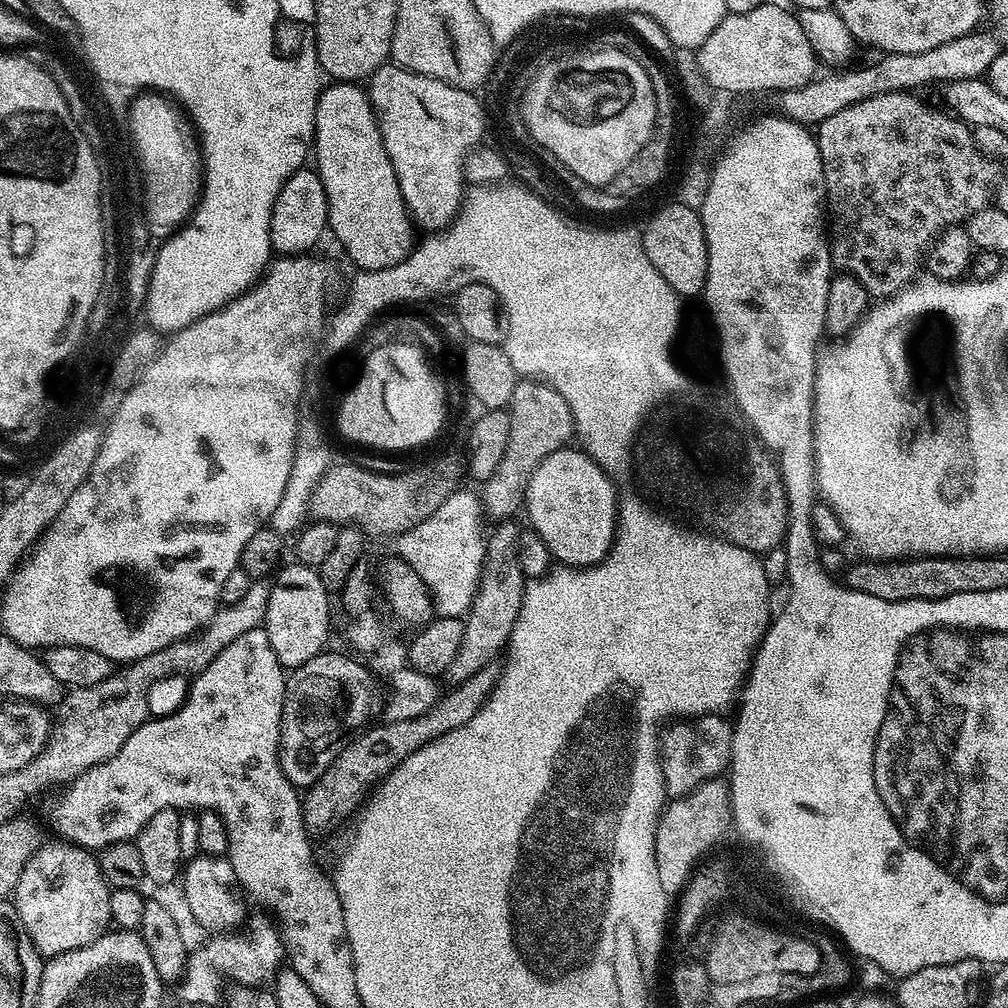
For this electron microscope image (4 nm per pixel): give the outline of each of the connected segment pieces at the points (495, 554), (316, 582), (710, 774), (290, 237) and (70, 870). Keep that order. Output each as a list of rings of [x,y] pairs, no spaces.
[[[504,518],[499,521],[500,524],[496,529],[489,531],[486,536],[488,546],[487,558],[484,560],[484,573],[480,576],[480,585],[476,591],[476,597],[472,605],[468,607],[466,613],[466,623],[464,633],[462,634],[462,646],[458,650],[458,654],[454,658],[454,662],[450,662],[446,673],[447,679],[452,679],[451,683],[457,685],[466,678],[470,678],[478,670],[482,670],[482,666],[493,663],[497,658],[496,655],[503,653],[508,646],[508,639],[512,636],[512,631],[516,625],[518,614],[522,610],[522,602],[524,601],[524,586],[526,578],[522,574],[522,566],[518,566],[518,538],[522,531],[521,525],[515,524],[516,520],[512,518]]]
[[[285,563],[271,581],[268,609],[262,625],[270,638],[270,646],[274,646],[274,654],[278,654],[278,662],[288,670],[302,666],[302,662],[310,662],[310,658],[325,651],[328,627],[332,624],[332,608],[328,605],[330,593],[319,571],[306,564],[291,563]]]
[[[720,714],[680,718],[669,723],[672,725],[665,732],[663,729],[659,733],[658,761],[664,775],[664,787],[671,797],[684,795],[704,780],[717,779],[729,767],[732,759],[732,724],[724,718]]]
[[[311,167],[299,168],[293,176],[284,181],[282,190],[270,214],[270,238],[272,251],[285,256],[308,254],[323,238],[328,228],[328,199],[320,181],[320,175]]]
[[[56,842],[60,844],[41,843],[40,849],[26,862],[22,870],[22,878],[14,893],[14,907],[30,942],[40,951],[41,957],[51,958],[58,954],[66,954],[70,950],[78,950],[99,936],[109,931],[112,915],[110,914],[110,898],[108,883],[100,873],[100,861],[87,848],[79,844]]]

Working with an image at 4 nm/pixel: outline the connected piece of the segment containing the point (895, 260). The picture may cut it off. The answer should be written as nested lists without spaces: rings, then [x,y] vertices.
[[[904,91],[866,98],[826,118],[814,132],[824,171],[833,265],[862,282],[872,298],[891,298],[904,291],[924,260],[924,247],[940,228],[963,225],[970,214],[990,204],[988,180],[976,172],[976,159],[981,159],[982,153],[973,129],[959,116],[939,112],[916,96]]]

